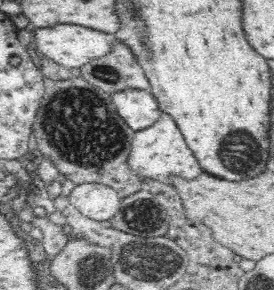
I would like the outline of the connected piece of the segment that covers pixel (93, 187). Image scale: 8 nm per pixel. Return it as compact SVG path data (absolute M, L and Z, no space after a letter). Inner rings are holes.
M101 183L75 185L68 200L71 208L99 222L111 220L121 208L122 202L114 188Z

